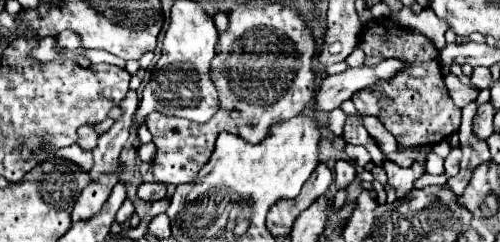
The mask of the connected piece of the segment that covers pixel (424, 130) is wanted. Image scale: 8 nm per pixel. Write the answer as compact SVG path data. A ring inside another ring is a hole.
M412 31L412 39L410 39L410 63L412 63L412 67L402 71L402 73L398 73L390 83L378 83L378 85L370 87L370 91L376 89L376 87L400 87L400 89L408 89L412 93L412 111L406 111L410 115L404 113L404 115L400 115L400 119L394 119L394 105L386 107L386 109L382 109L378 113L378 117L382 117L380 121L384 123L384 127L396 137L400 149L404 149L404 147L418 147L418 145L434 145L434 143L442 141L444 137L454 135L458 131L458 127L460 127L460 113L462 113L462 109L456 107L454 101L450 99L448 89L444 85L444 79L442 79L442 73L440 73L440 65L436 63L436 47L432 45L430 39L426 39L422 33L416 33L416 31Z

